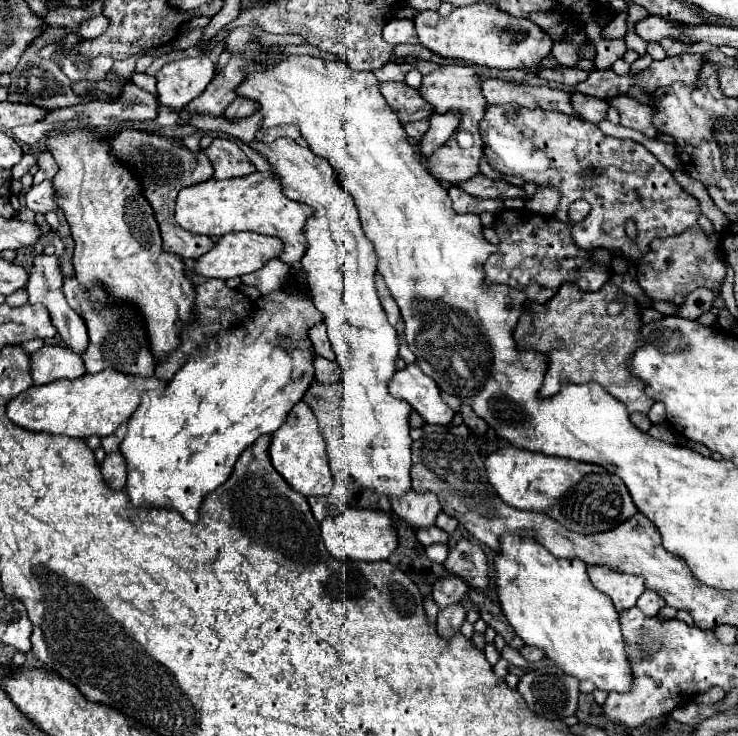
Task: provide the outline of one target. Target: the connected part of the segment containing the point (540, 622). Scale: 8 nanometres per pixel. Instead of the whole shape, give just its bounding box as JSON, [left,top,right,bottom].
[495,533,633,693]

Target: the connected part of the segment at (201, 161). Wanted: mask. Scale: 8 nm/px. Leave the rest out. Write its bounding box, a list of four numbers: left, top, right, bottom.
[109,129,215,259]

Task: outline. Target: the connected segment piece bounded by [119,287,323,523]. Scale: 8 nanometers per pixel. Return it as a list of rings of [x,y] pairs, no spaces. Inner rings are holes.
[[[297,287],[261,297],[261,301],[257,301],[255,317],[251,317],[243,329],[229,329],[227,333],[219,333],[219,337],[207,345],[197,347],[165,389],[143,393],[141,405],[131,415],[127,435],[119,447],[127,463],[125,493],[129,503],[135,509],[171,509],[187,521],[199,523],[203,497],[227,481],[243,449],[257,437],[277,431],[289,409],[303,399],[303,393],[313,381],[311,341],[307,331],[321,319],[323,315],[315,309],[311,297],[301,295]]]

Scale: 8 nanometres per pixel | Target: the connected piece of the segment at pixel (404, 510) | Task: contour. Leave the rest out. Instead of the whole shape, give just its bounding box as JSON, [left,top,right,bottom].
[391,491,441,529]

